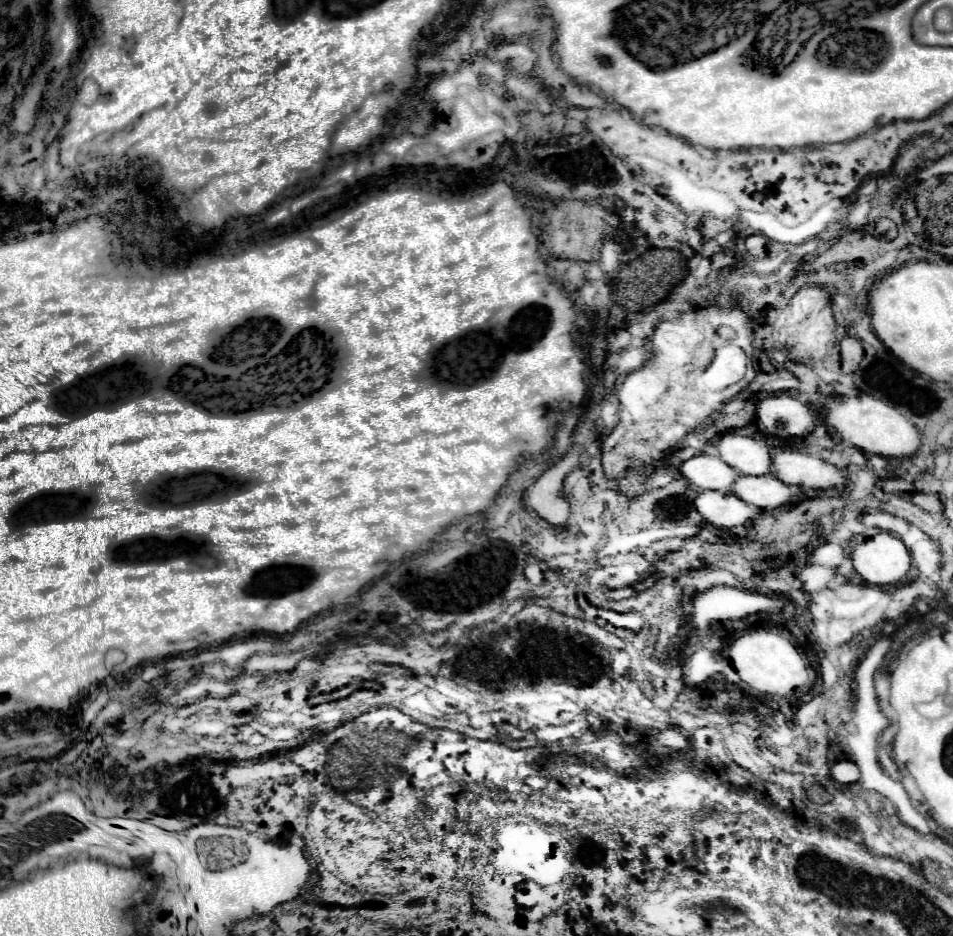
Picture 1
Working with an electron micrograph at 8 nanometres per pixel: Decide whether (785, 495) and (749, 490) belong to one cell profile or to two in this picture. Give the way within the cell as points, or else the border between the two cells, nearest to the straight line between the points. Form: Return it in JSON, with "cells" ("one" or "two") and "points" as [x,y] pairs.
{"cells":"one","points":[[767,490]]}

